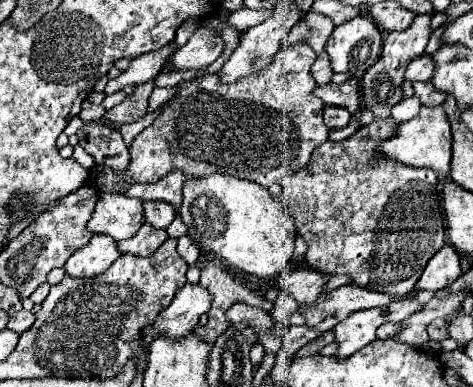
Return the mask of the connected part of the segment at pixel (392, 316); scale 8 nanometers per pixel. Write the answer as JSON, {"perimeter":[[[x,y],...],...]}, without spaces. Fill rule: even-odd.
{"perimeter":[[[405,298],[395,300],[387,308],[373,308],[373,310],[359,310],[349,314],[345,320],[341,320],[335,330],[335,340],[339,344],[337,356],[347,358],[353,352],[361,350],[369,342],[375,340],[375,330],[385,322],[399,322],[407,318],[409,314],[417,312],[421,304],[417,300]]]}

